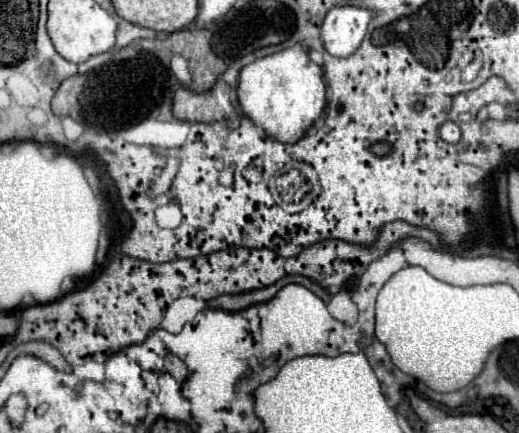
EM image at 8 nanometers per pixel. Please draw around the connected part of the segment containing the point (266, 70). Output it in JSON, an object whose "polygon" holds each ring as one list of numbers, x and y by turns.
{"polygon":[[301,43,287,47,279,53,255,59,245,65,237,85,239,105,243,113,261,127,269,137,281,143,295,143,305,131,321,117,325,107,325,83,321,67,309,59]]}

